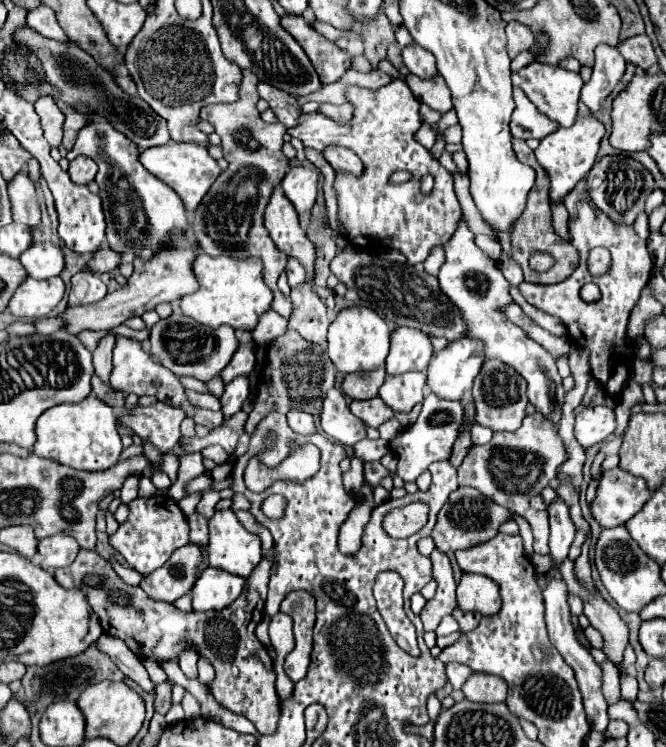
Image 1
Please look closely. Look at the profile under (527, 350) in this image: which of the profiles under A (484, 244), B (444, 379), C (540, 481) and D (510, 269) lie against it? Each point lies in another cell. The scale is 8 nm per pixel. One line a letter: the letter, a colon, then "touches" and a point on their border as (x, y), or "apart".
A: touches (482, 251)
B: touches (480, 345)
C: touches (542, 414)
D: touches (504, 276)

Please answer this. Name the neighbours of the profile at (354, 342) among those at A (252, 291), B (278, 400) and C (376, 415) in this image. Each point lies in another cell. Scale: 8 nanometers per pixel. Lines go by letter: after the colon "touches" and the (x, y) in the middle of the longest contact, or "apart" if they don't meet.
A: apart
B: touches (330, 359)
C: apart

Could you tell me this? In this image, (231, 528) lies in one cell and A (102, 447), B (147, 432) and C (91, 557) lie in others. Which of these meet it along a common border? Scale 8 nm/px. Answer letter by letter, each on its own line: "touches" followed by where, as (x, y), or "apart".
A: apart
B: apart
C: touches (249, 531)

